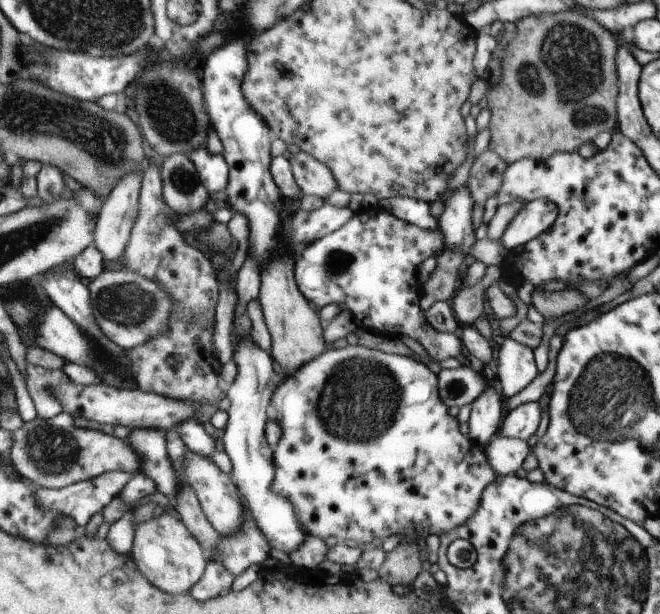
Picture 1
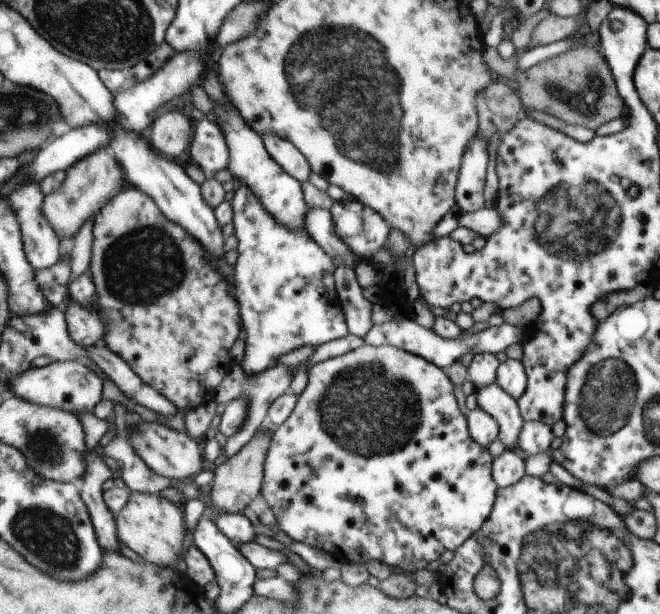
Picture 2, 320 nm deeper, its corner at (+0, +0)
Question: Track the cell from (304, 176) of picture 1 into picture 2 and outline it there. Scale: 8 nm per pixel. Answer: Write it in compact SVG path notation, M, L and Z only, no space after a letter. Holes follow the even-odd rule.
M262 136L264 139L265 148L268 149L269 154L273 160L277 162L290 176L299 180L302 185L309 182L309 176L314 171L311 169L309 160L301 153L301 150L283 139L281 136Z

